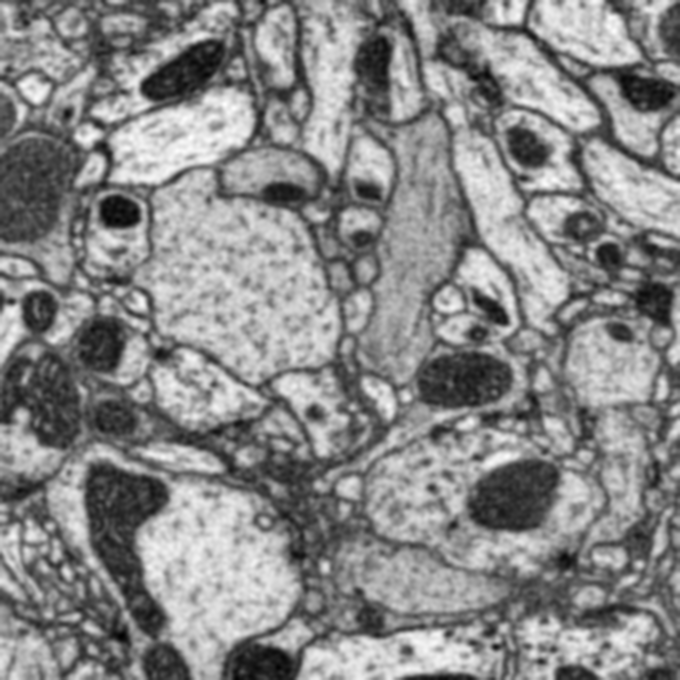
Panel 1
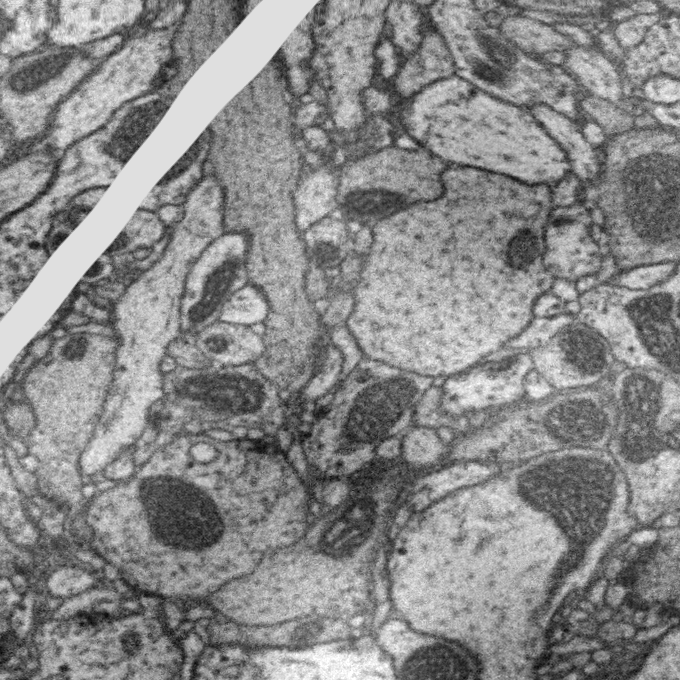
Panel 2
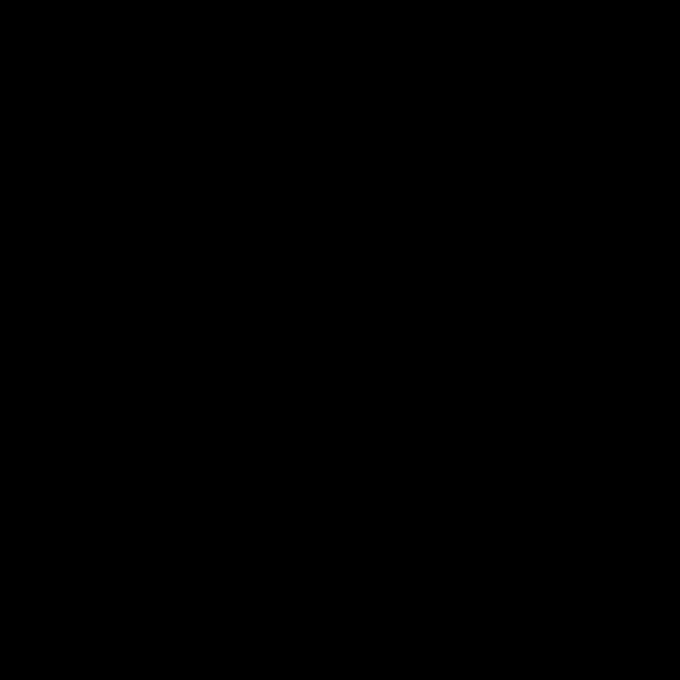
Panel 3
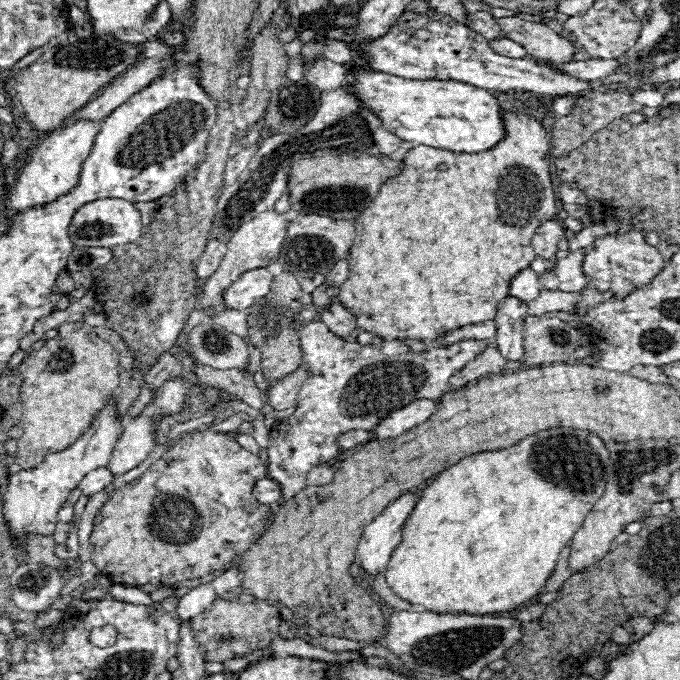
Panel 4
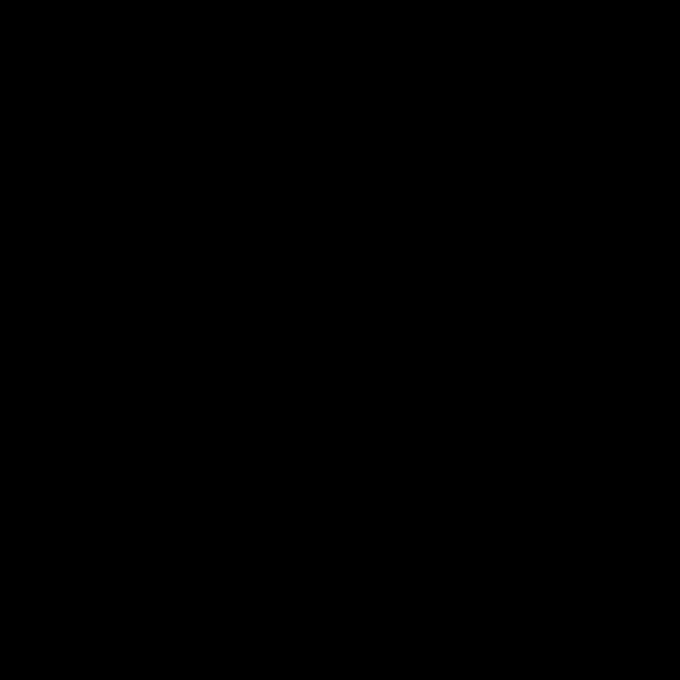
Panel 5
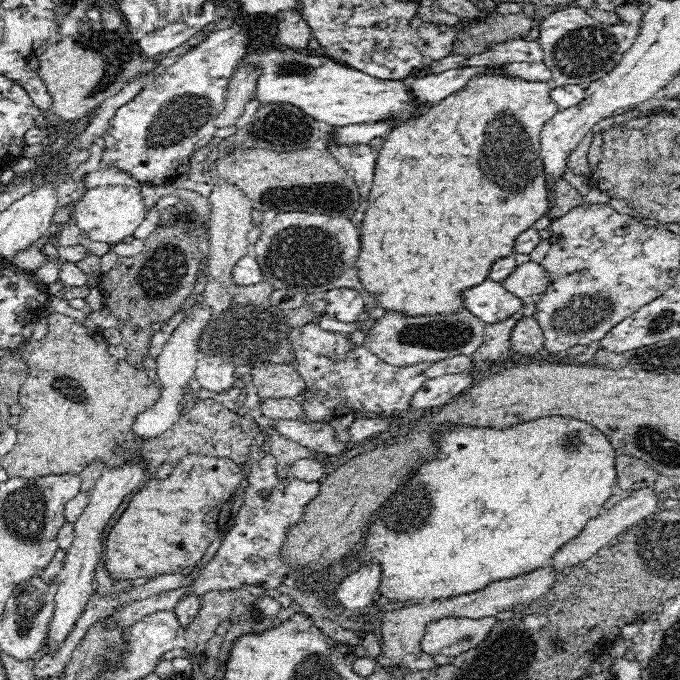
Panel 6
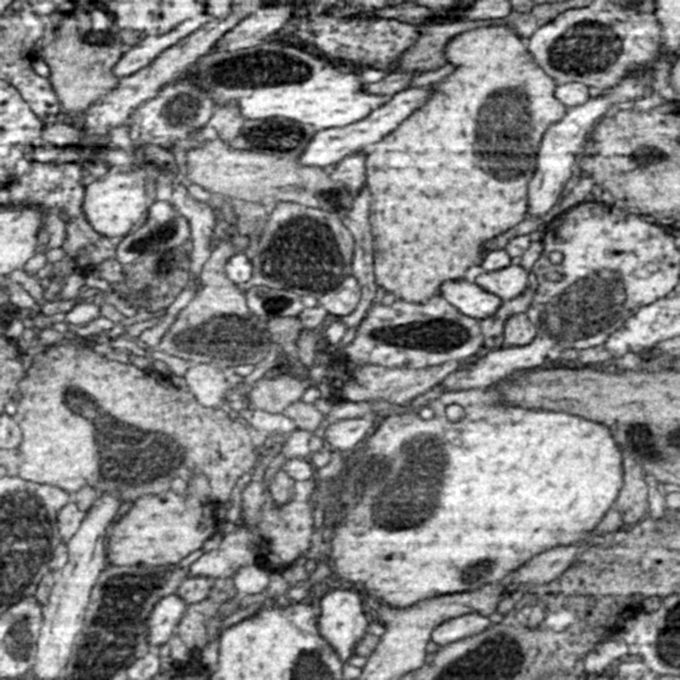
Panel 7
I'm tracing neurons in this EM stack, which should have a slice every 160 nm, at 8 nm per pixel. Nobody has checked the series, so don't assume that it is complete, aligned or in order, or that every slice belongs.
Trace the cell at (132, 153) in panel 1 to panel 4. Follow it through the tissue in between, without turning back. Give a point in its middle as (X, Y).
(453, 116)

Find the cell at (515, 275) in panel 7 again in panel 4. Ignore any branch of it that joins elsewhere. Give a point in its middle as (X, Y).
(567, 276)

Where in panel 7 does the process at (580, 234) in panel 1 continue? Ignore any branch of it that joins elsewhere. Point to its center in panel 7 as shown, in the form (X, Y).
(113, 205)

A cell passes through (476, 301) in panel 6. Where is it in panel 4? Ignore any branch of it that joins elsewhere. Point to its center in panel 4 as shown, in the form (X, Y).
(508, 340)

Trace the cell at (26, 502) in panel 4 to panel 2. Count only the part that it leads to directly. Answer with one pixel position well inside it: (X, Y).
(147, 314)

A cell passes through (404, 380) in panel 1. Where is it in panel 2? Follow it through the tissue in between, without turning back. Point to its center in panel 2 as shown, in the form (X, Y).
(253, 147)

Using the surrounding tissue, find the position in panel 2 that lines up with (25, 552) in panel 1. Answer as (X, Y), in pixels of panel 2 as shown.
(662, 559)

